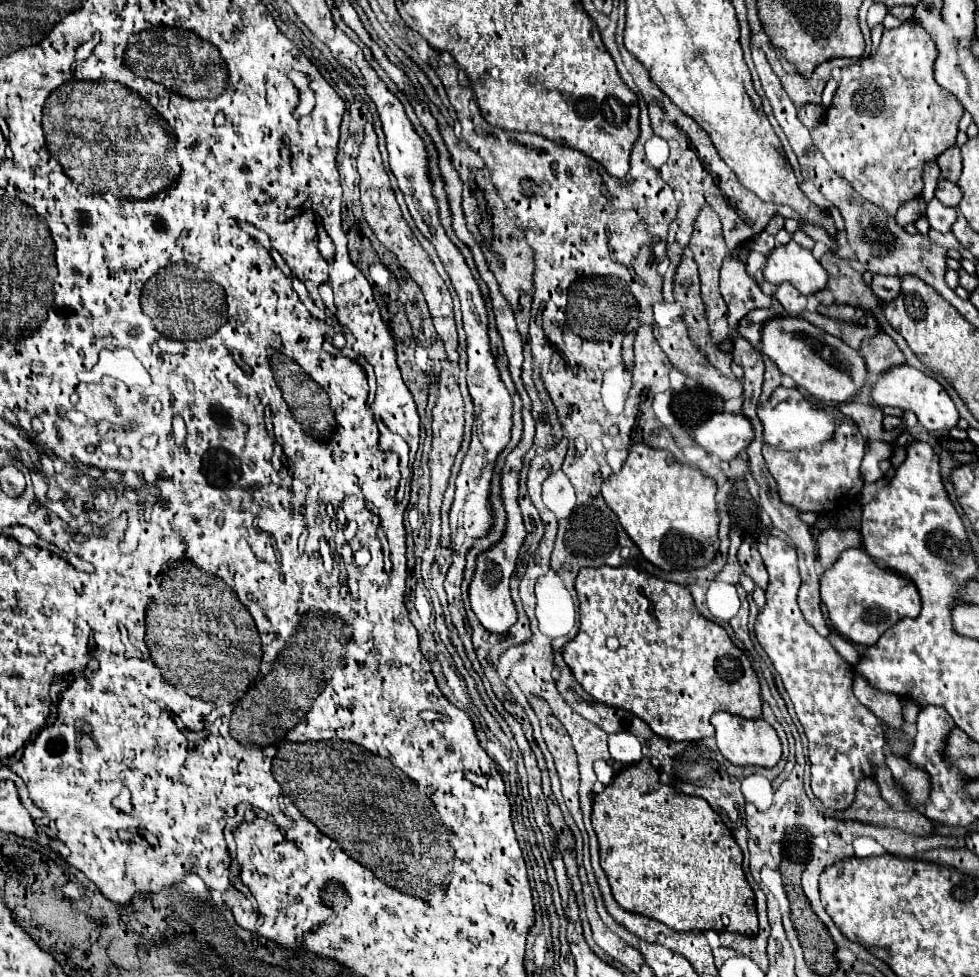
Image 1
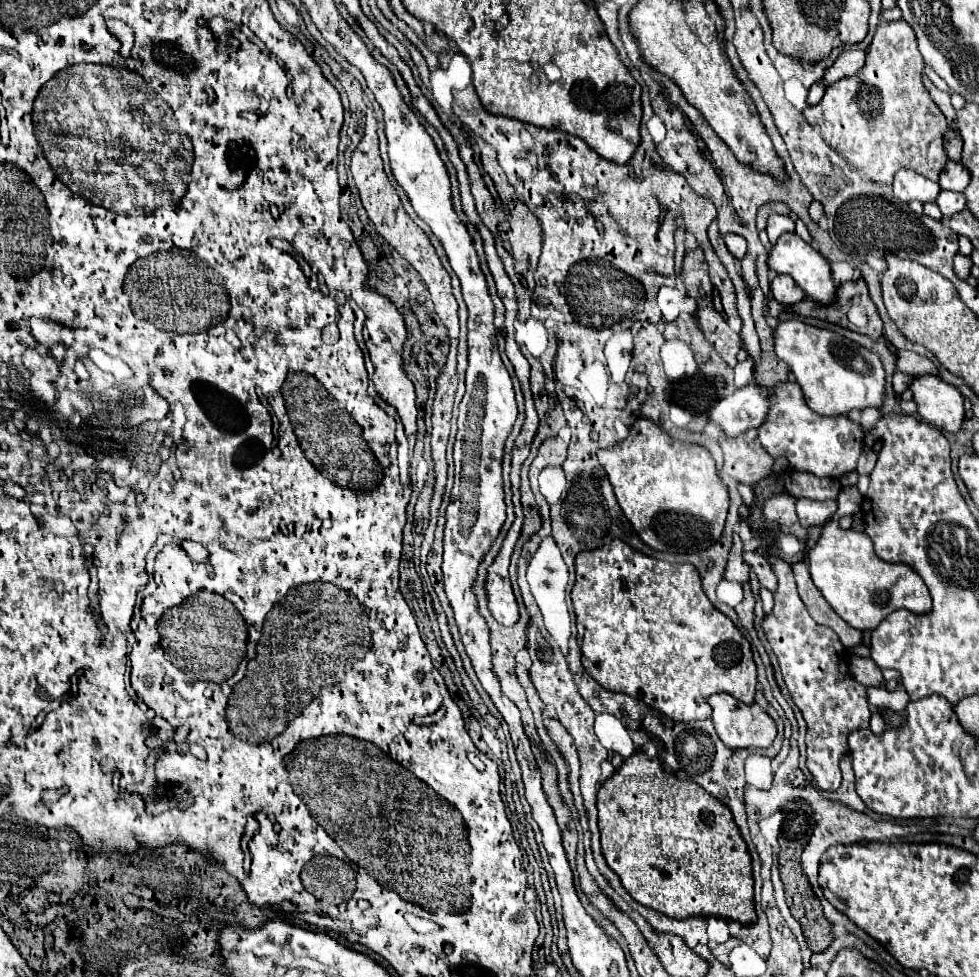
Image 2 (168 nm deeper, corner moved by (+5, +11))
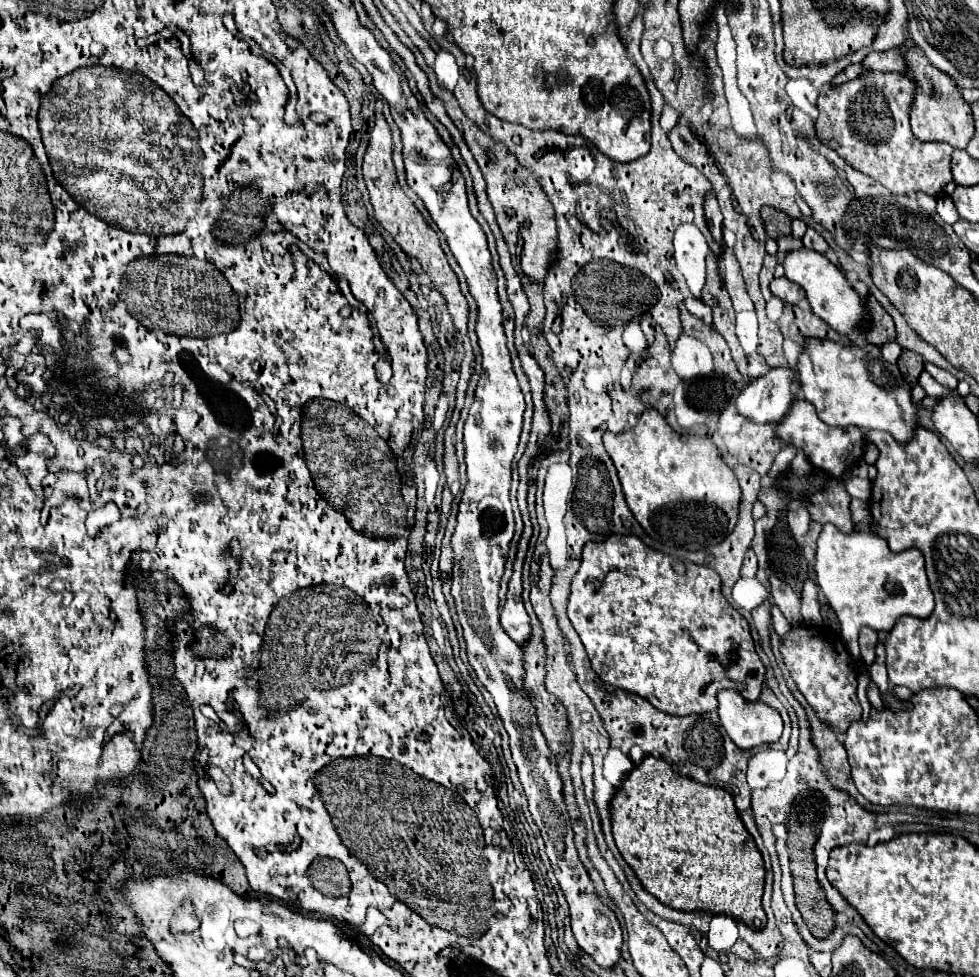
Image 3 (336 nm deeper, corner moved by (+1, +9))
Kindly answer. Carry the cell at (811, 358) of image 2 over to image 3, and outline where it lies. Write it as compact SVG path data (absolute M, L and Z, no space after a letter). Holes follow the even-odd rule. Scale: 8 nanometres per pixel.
M808 340L804 354L798 360L798 372L804 398L814 404L818 416L828 426L858 426L864 430L882 430L894 436L896 442L908 444L918 428L918 410L912 402L912 386L904 382L898 364L882 358L878 346L856 350L828 340Z

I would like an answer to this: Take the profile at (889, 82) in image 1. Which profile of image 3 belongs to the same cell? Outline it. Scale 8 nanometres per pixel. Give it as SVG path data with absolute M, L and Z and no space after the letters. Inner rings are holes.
M866 72L856 80L850 80L840 86L828 86L822 90L818 98L818 118L816 118L816 136L822 144L836 150L844 162L852 168L872 176L876 182L884 184L894 194L910 194L910 192L926 192L930 196L938 196L942 188L952 182L950 156L952 146L944 142L920 142L912 136L908 114L912 106L912 82L904 78L904 74L896 72Z

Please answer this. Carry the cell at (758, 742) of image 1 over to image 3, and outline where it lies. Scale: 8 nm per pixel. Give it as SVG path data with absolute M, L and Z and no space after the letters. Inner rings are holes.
M736 690L718 692L718 716L722 720L724 730L738 748L756 748L762 744L772 744L778 742L782 734L782 718L772 706L764 704L762 700L746 700Z

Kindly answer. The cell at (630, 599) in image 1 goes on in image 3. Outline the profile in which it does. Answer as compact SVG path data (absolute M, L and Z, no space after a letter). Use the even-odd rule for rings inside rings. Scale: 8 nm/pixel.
M612 534L604 542L584 546L580 568L570 586L568 618L586 646L594 672L604 682L638 694L672 716L712 712L718 706L716 694L722 688L732 688L746 700L758 698L766 674L754 650L746 618L728 604L720 584L720 576L710 566L686 562L685 569L684 562L648 548L634 534Z

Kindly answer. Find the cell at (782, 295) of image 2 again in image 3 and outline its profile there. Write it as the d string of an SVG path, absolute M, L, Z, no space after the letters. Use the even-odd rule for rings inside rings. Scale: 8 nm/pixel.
M786 276L774 278L774 280L770 282L770 290L772 290L774 296L778 296L778 298L780 298L782 302L786 302L786 304L798 304L800 300L804 300L804 290L802 290L802 286L790 282Z

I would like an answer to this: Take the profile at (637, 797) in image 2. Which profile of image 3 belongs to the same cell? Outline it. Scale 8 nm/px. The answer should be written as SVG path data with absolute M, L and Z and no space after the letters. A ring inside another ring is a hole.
M646 756L642 764L634 766L618 794L612 798L610 812L612 832L620 854L632 866L644 888L660 902L688 912L702 910L728 914L750 928L762 928L762 922L766 924L766 914L762 912L764 860L726 790L684 778L660 758Z

